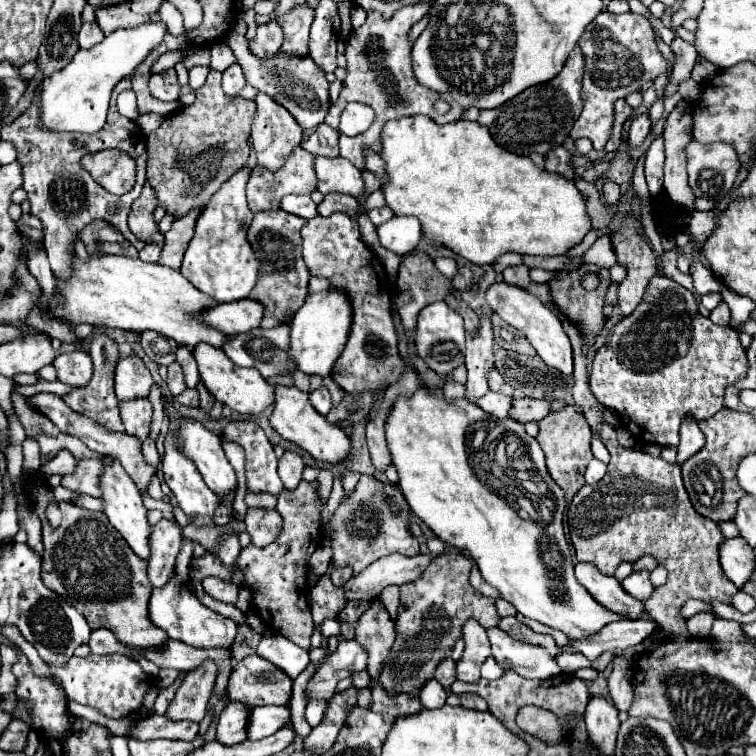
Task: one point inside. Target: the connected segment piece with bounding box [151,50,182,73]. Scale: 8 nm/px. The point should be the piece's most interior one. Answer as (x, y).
(169, 59)

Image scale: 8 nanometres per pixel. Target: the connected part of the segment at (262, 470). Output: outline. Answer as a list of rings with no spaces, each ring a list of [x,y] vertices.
[[[230,422],[226,424],[224,438],[238,442],[246,452],[246,480],[248,490],[280,494],[284,490],[276,472],[274,448],[268,442],[262,428],[254,422]]]

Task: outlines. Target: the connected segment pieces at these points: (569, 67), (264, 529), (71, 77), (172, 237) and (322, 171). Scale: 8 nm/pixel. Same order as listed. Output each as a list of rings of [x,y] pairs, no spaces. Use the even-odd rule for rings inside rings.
[[[576,44],[576,48],[570,52],[562,72],[556,78],[524,90],[522,94],[518,94],[516,98],[508,100],[506,104],[502,104],[498,108],[482,110],[478,122],[488,126],[492,138],[502,148],[506,148],[514,154],[522,154],[522,156],[528,156],[530,152],[546,154],[548,150],[552,150],[554,146],[560,146],[564,142],[564,138],[568,136],[568,130],[572,128],[572,124],[576,122],[576,118],[582,110],[582,98],[580,98],[582,72],[584,72],[584,54],[582,54],[580,46]]]
[[[248,508],[246,514],[246,530],[252,536],[254,546],[266,546],[278,538],[282,530],[282,516],[276,508]]]
[[[150,20],[132,28],[114,30],[98,46],[92,46],[90,50],[78,50],[74,60],[64,70],[44,78],[40,94],[42,124],[54,132],[98,132],[106,122],[106,110],[114,86],[122,78],[132,76],[134,70],[148,58],[148,54],[162,44],[166,30],[168,26],[162,20]]]
[[[192,208],[190,214],[178,218],[172,224],[172,228],[164,234],[166,236],[166,244],[162,248],[160,264],[166,264],[168,268],[180,270],[180,264],[182,264],[184,252],[188,248],[188,242],[194,236],[194,226],[196,226],[196,220],[198,220],[200,212],[202,212],[202,208]]]
[[[316,158],[316,176],[318,176],[318,190],[322,194],[348,194],[354,198],[366,198],[366,186],[362,180],[362,172],[346,162],[344,158]]]

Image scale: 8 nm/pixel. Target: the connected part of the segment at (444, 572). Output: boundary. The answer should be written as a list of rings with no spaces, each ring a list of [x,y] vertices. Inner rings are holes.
[[[458,552],[436,556],[430,566],[414,582],[400,586],[400,606],[394,622],[396,640],[392,654],[382,662],[378,684],[390,694],[412,694],[418,698],[420,688],[434,678],[436,666],[452,656],[456,640],[462,638],[462,626],[468,618],[478,620],[484,628],[496,626],[500,616],[494,600],[478,594],[470,584],[472,560]]]

